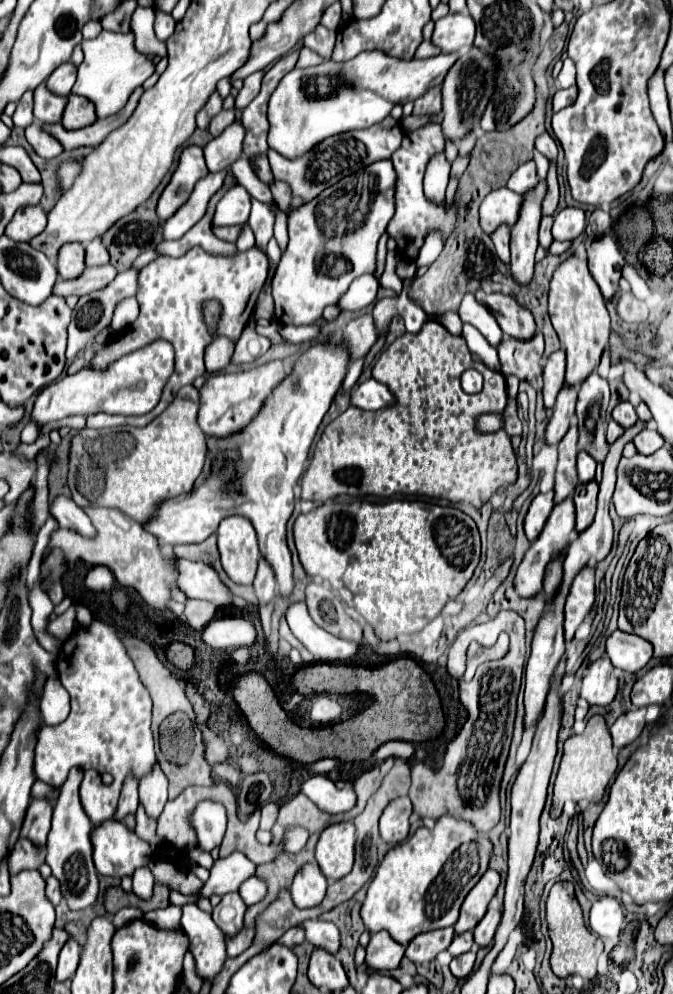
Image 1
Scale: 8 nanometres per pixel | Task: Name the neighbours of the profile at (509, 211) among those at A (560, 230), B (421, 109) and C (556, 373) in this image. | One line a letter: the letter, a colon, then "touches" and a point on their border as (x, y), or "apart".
A: apart
B: apart
C: apart

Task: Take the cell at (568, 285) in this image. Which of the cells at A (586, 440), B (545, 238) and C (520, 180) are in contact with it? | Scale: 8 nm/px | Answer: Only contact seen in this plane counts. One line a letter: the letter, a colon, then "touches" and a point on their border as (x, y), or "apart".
A: touches (586, 377)
B: apart
C: apart

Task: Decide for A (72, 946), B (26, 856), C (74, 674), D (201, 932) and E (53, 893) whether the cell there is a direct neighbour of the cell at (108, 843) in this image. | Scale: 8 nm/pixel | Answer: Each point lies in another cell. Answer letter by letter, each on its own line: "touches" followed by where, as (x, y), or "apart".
A: apart
B: apart
C: touches (103, 821)
D: apart
E: apart

